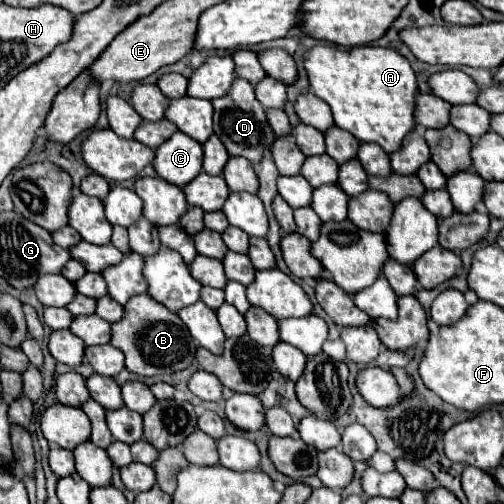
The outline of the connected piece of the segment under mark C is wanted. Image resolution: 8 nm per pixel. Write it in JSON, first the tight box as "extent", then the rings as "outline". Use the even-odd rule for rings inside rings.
{"extent":[153,132,203,188],"outline":[[[175,132],[165,144],[155,150],[153,160],[159,178],[183,188],[201,172],[203,148],[197,140],[183,132]]]}

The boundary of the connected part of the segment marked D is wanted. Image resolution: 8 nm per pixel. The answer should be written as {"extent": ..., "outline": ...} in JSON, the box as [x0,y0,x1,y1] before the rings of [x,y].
{"extent":[211,78,275,164],"outline":[[[235,78],[231,90],[221,98],[211,100],[211,104],[213,104],[213,132],[223,140],[227,152],[231,156],[243,156],[253,164],[257,164],[261,156],[267,154],[269,146],[275,142],[275,134],[271,134],[271,126],[265,120],[263,106],[259,104],[259,100],[255,100],[253,86],[243,78]]]}

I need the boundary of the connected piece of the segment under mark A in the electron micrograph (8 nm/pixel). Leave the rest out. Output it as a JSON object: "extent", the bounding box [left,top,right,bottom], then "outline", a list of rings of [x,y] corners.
{"extent":[303,46,417,154],"outline":[[[313,46],[305,52],[303,66],[315,96],[325,100],[333,112],[335,126],[351,132],[359,142],[375,142],[387,154],[399,148],[403,136],[415,128],[413,102],[417,78],[407,58],[393,48]]]}

